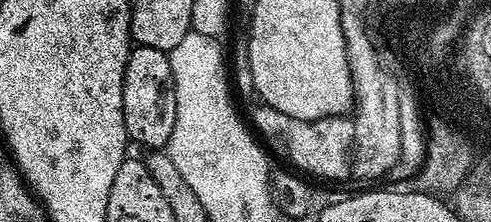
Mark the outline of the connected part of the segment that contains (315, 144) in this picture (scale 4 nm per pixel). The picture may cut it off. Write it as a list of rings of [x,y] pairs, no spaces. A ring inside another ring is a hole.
[[[258,108],[252,111],[249,121],[274,156],[276,153],[277,156],[284,157],[289,164],[296,165],[291,166],[296,170],[304,169],[299,171],[324,177],[327,181],[343,181],[352,176],[352,162],[349,158],[352,156],[353,146],[347,141],[347,133],[327,133],[327,129],[323,129],[323,125],[318,125],[315,121],[311,125],[283,125],[283,121],[279,121],[281,111]]]

